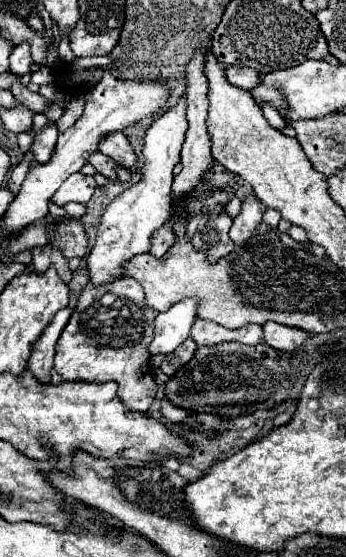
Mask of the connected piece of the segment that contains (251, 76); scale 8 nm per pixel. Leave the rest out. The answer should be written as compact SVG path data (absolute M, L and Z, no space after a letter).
M226 67L224 71L226 71L226 79L240 89L250 89L254 87L254 83L260 81L260 75L248 67Z

